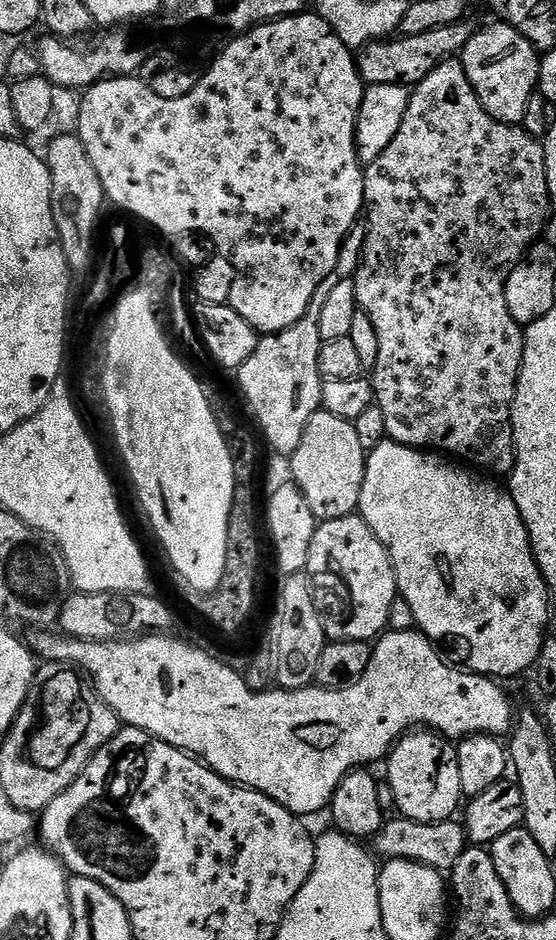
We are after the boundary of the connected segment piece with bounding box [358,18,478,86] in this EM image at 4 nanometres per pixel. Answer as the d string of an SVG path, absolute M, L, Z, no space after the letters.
M465 18L454 22L450 26L435 28L433 32L418 34L417 36L400 36L399 38L385 38L368 45L359 53L358 63L360 77L365 85L369 84L402 84L415 86L430 74L444 60L453 59L464 51L466 42L477 32L477 25L472 25L471 19Z

